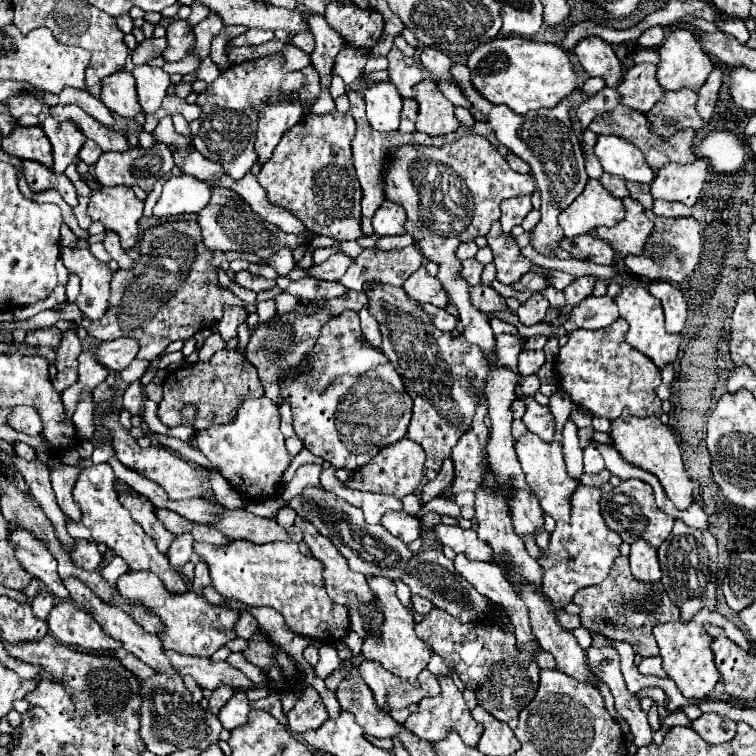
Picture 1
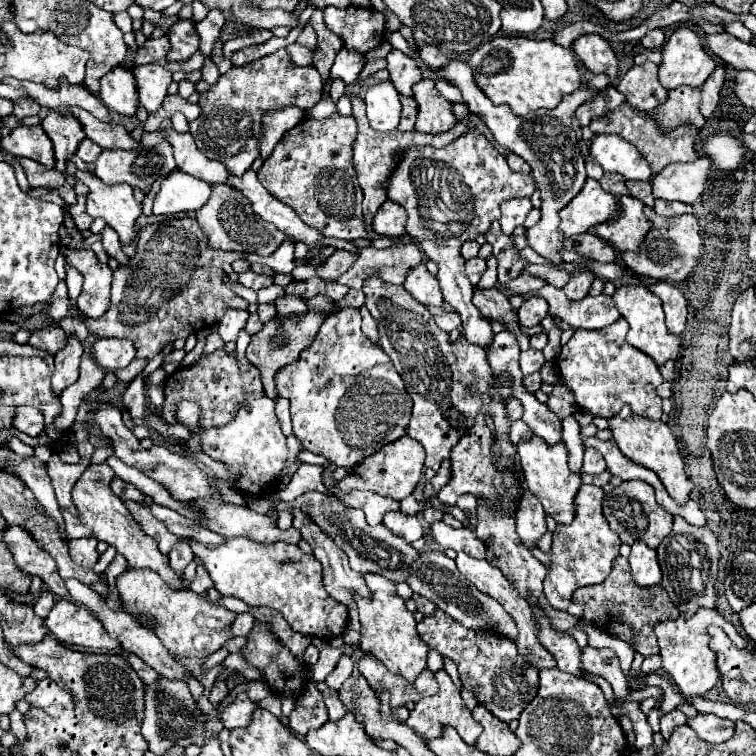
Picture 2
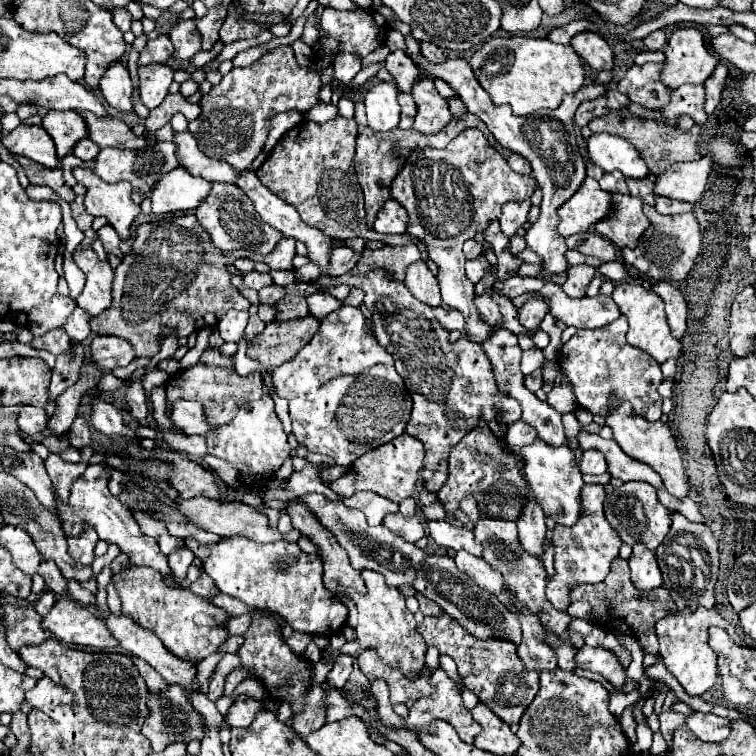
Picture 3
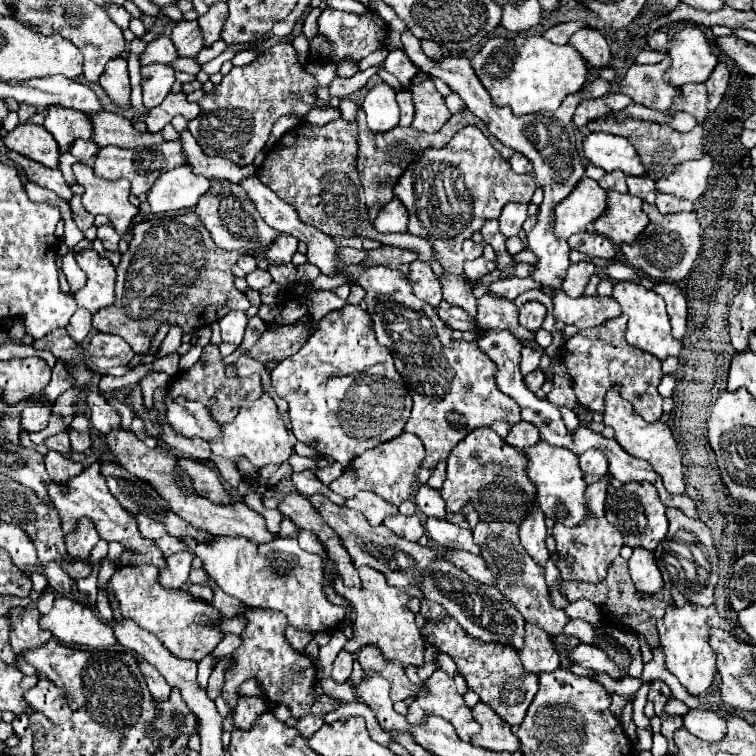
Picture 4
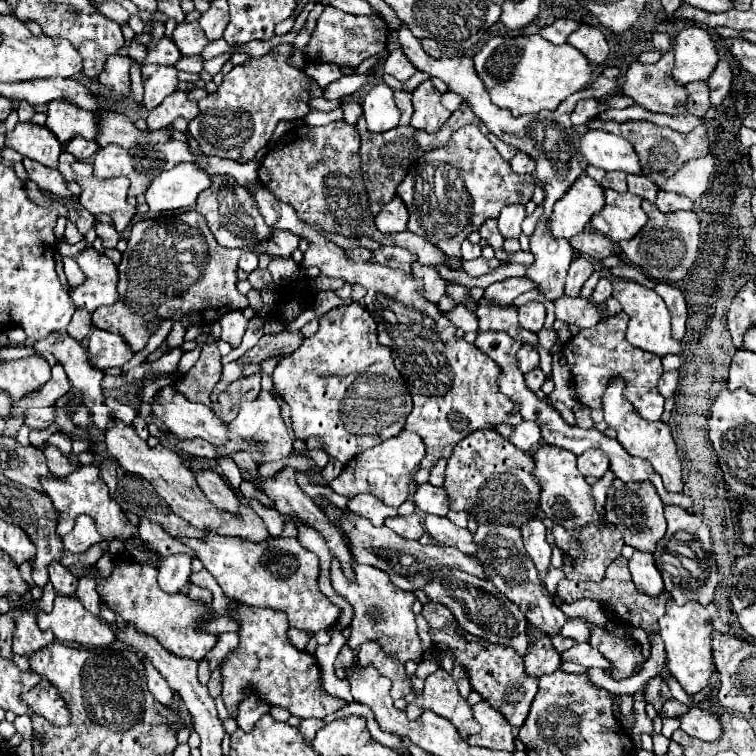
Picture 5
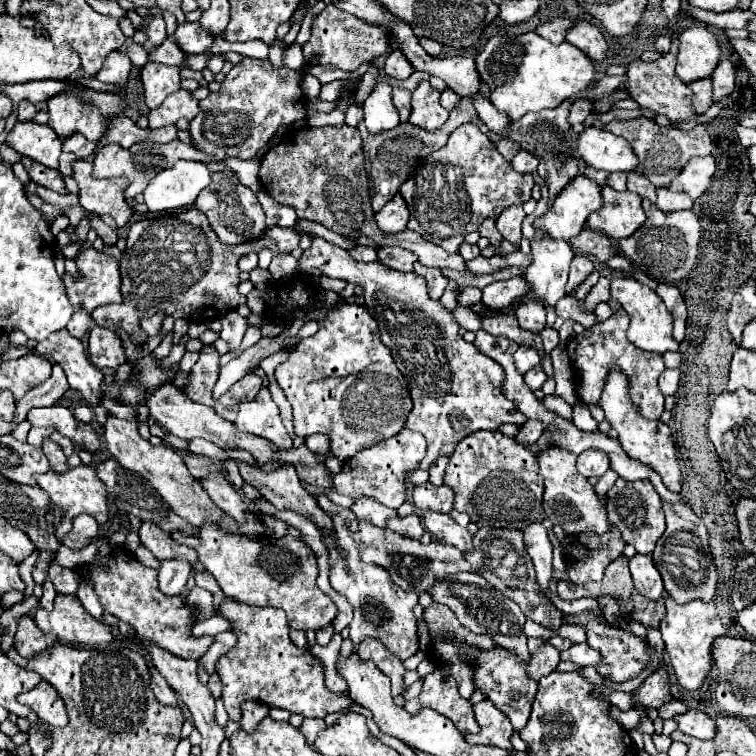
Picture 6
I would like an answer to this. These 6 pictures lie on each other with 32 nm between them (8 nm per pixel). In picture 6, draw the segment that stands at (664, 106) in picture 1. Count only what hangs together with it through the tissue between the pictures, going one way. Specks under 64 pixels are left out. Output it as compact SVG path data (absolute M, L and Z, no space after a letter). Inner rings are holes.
M710 78L696 80L688 86L692 90L692 106L696 114L704 114L712 106L712 84Z

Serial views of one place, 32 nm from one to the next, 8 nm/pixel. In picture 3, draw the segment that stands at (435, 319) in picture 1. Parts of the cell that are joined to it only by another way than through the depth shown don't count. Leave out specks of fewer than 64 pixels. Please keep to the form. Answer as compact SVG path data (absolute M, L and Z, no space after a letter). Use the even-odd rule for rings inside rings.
M432 308L436 320L440 320L440 326L446 330L464 330L464 316L458 310L446 310L446 308Z

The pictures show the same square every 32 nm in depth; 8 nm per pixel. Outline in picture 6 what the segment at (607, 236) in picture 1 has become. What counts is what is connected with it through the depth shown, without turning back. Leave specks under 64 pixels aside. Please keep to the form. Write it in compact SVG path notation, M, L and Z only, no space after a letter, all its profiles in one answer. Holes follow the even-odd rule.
M604 186L602 198L604 204L600 210L590 214L588 228L620 240L632 236L632 232L636 232L640 224L644 224L646 214L640 206L642 198L634 192L616 192L610 186Z

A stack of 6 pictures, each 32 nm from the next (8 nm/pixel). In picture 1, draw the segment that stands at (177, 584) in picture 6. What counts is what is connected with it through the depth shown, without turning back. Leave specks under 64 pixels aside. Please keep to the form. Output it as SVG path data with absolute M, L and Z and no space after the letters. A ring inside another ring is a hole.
M180 534L174 538L174 542L170 544L168 548L168 560L170 564L180 570L188 560L190 560L190 554L192 554L192 544L194 544L194 538L188 536L188 534Z

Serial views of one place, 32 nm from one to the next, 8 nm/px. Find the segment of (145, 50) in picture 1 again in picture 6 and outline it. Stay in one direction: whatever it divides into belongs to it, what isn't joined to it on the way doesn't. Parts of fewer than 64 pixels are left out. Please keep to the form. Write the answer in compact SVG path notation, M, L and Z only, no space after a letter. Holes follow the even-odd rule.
M166 38L164 44L160 44L160 48L156 48L156 52L148 54L148 60L156 60L158 64L182 64L186 58L186 54L178 48L178 44L172 38Z

